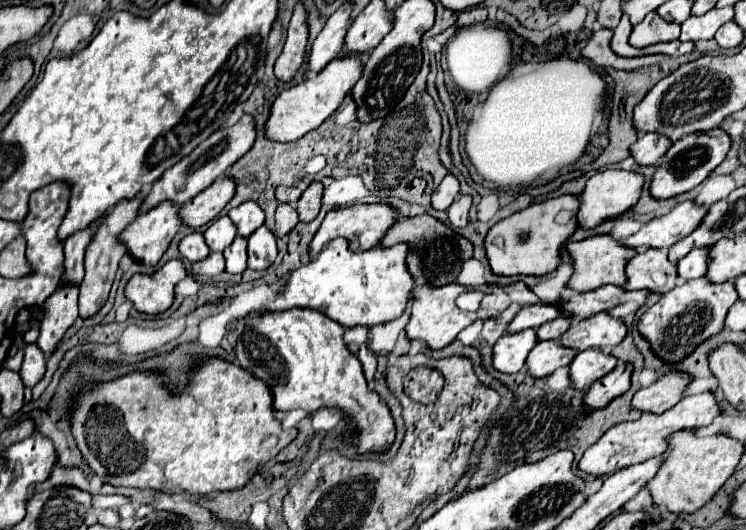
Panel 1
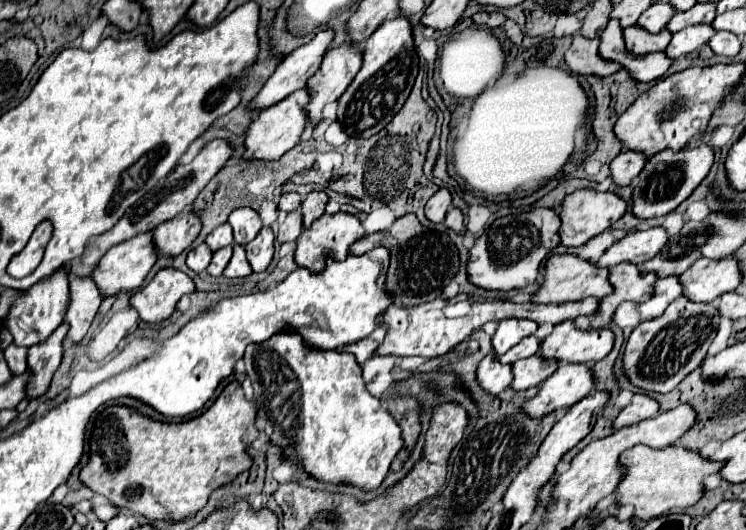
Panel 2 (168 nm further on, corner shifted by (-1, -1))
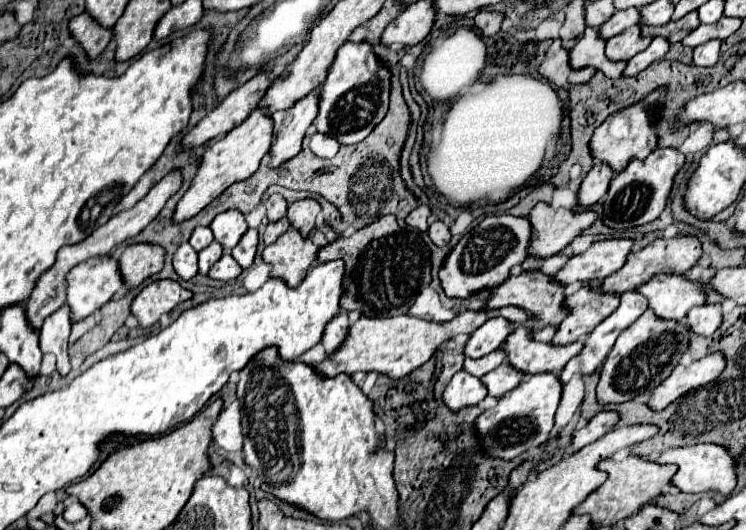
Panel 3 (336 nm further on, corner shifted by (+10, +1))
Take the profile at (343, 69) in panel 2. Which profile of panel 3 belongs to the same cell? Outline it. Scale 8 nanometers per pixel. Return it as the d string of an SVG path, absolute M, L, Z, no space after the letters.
M313 90L305 98L297 100L291 108L273 114L275 130L273 130L273 146L271 146L271 154L273 154L271 166L277 168L281 162L299 154L303 136L317 116L317 108L319 108L317 102L319 102L319 90Z

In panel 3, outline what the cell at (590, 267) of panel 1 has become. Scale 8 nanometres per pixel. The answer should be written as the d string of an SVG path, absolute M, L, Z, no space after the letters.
M527 270L521 272L519 276L509 276L499 288L493 290L487 308L501 308L501 306L519 306L545 324L559 324L567 316L565 286L555 282L549 274L541 270Z

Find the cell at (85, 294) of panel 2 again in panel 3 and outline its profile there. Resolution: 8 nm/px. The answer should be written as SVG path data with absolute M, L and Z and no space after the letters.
M63 304L51 316L47 316L41 326L41 332L39 332L41 334L39 336L41 352L45 352L45 354L51 352L57 356L57 372L61 376L65 376L71 370L69 356L67 356L69 332L71 332L71 310L67 304Z

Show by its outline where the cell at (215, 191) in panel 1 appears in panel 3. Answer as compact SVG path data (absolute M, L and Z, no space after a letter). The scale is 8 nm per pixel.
M129 244L121 258L121 274L125 276L125 282L129 282L129 288L135 288L151 274L157 274L165 264L165 248L159 244Z

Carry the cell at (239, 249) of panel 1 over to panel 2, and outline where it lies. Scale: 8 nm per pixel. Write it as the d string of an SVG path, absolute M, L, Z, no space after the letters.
M234 246L234 254L232 254L232 260L228 262L226 270L224 270L224 276L226 278L244 278L252 274L252 268L246 260L246 252L242 246Z

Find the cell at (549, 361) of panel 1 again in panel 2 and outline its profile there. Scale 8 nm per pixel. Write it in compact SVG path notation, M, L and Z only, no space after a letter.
M532 356L520 362L512 364L512 390L528 390L532 386L538 386L540 382L544 382L544 378L548 378L550 374L554 374L558 368L558 362L554 360L544 360L540 356Z

